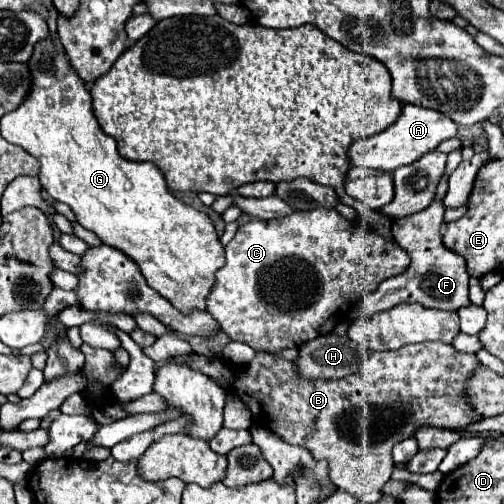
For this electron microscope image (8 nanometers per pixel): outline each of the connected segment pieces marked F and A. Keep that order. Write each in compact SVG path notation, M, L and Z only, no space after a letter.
M444 198L432 202L428 210L422 210L418 214L400 218L392 226L392 236L398 246L402 246L410 256L410 266L392 278L386 278L374 294L368 294L366 300L356 310L356 316L370 316L374 312L388 310L400 302L418 302L424 308L436 308L436 310L452 310L458 312L462 306L470 304L468 298L468 282L470 276L466 272L466 264L462 262L462 256L446 250L442 246L442 224L444 224Z
M414 104L402 106L400 118L386 128L384 132L378 132L366 140L358 140L350 146L348 150L348 160L352 166L368 168L368 170L382 170L382 172L394 172L400 166L412 164L418 158L422 158L426 152L436 150L436 146L446 140L454 138L458 130L458 124L446 118L446 114L430 110L430 108L420 108Z

